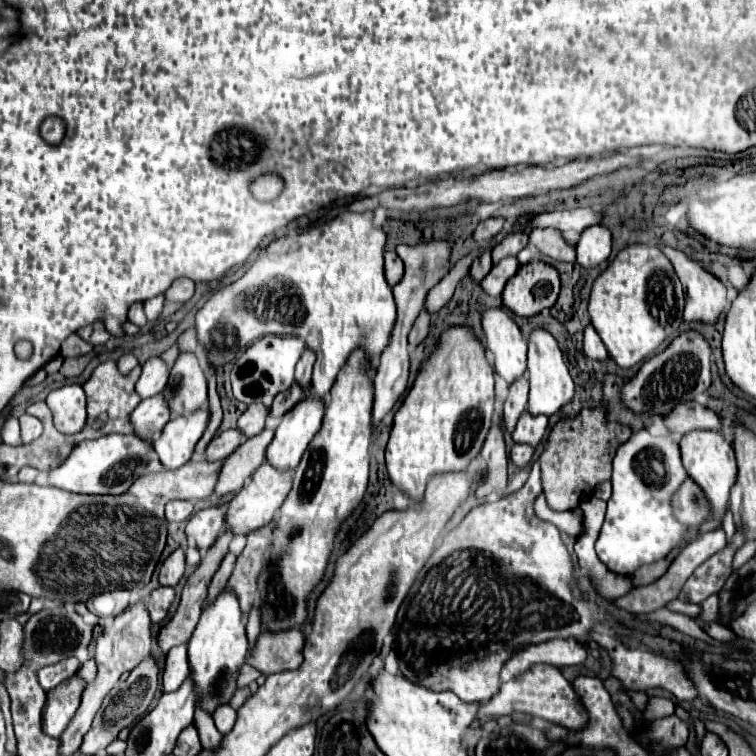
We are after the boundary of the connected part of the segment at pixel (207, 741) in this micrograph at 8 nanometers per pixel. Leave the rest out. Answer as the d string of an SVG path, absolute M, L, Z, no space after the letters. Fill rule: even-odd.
M196 709L194 725L196 725L198 733L200 733L200 743L202 743L204 749L220 749L224 735L216 729L212 717L208 717L202 709Z

